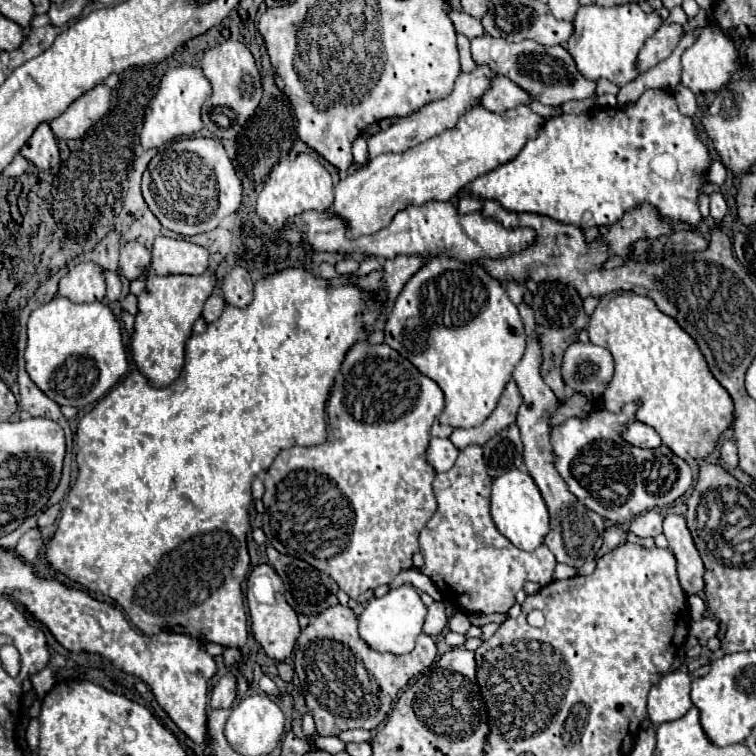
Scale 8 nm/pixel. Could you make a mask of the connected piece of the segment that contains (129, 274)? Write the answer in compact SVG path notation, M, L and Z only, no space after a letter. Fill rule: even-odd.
M127 243L121 247L119 265L129 281L139 279L151 267L151 253L141 243Z

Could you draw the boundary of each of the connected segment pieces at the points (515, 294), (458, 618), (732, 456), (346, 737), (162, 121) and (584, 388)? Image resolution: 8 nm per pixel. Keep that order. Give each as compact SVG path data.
M507 281L507 283L505 283L505 291L507 291L509 299L511 299L515 305L519 305L519 303L523 301L523 285L521 285L521 283L517 283L517 281Z
M453 615L449 619L449 629L455 633L465 633L469 627L471 627L471 623L469 623L467 615Z
M723 441L723 445L721 445L721 459L723 459L729 467L737 467L739 455L737 455L737 445L735 445L733 441Z
M351 729L351 731L339 733L339 737L341 737L345 743L349 743L349 741L361 743L361 741L369 741L369 739L371 739L371 731L365 731L365 729Z
M183 63L179 67L169 67L161 79L159 91L153 97L151 113L145 117L145 123L139 135L141 145L145 149L151 149L151 147L161 147L163 143L175 139L177 135L195 135L203 127L201 107L209 97L209 93L211 93L211 85L203 75L201 67L189 65L189 63Z
M577 341L565 351L561 373L569 389L597 399L613 377L613 365L613 357L605 347Z

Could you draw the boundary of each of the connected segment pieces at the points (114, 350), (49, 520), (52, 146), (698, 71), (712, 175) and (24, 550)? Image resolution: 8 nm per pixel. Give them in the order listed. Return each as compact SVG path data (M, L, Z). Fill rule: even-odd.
M55 297L35 309L27 323L27 373L33 383L55 403L83 409L107 391L129 369L129 353L123 341L123 327L109 305L73 303L67 297Z
M53 505L53 507L49 507L45 513L41 513L41 515L39 515L37 525L39 525L41 529L43 529L43 527L53 525L53 523L55 523L55 519L57 519L57 515L59 515L59 511L61 511L61 505Z
M41 123L37 127L37 133L29 137L27 145L21 149L21 155L45 171L59 163L57 137L53 135L49 123Z
M707 25L701 31L701 35L697 37L697 41L683 53L681 63L683 63L681 83L685 87L689 87L693 93L697 93L697 91L709 93L709 91L721 89L725 83L729 83L729 79L739 69L739 55L737 55L733 37L729 37L729 33L725 33L717 25Z
M713 155L713 163L711 163L711 169L707 173L707 181L709 183L717 183L717 185L723 185L727 179L727 169L725 165L719 161L717 155Z
M35 527L35 529L27 531L27 533L19 539L19 543L17 543L15 551L21 555L21 559L23 559L23 561L31 563L31 561L39 555L41 547L43 547L43 535L41 535L41 531Z

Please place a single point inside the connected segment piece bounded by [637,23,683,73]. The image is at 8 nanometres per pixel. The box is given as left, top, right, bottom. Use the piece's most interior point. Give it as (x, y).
(659, 47)

